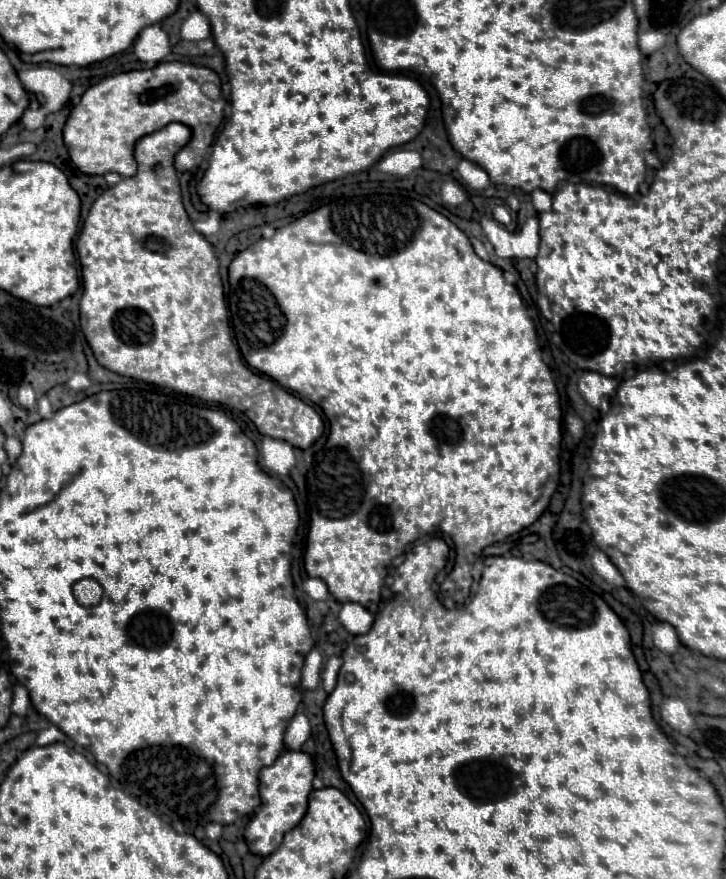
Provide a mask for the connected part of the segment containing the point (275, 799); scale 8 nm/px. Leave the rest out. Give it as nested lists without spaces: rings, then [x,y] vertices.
[[[293,750],[283,752],[273,766],[265,766],[259,772],[261,806],[255,810],[243,834],[251,854],[269,856],[279,848],[285,832],[289,832],[301,822],[301,816],[305,814],[305,808],[307,808],[307,796],[313,790],[311,786],[313,776],[315,776],[315,768],[313,768],[311,756],[305,752],[293,752]]]

